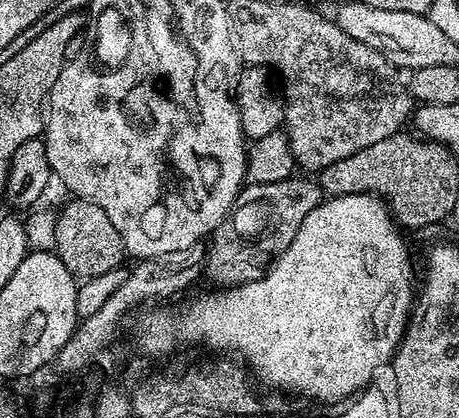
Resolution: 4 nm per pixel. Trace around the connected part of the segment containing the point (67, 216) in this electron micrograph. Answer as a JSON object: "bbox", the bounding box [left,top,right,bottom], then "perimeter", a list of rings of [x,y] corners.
{"bbox":[56,198,126,281],"perimeter":[[[69,198],[64,208],[59,208],[56,217],[56,256],[70,269],[77,281],[93,279],[101,273],[110,273],[110,269],[121,266],[126,259],[124,242],[110,222],[110,217],[98,205],[89,199]]]}

